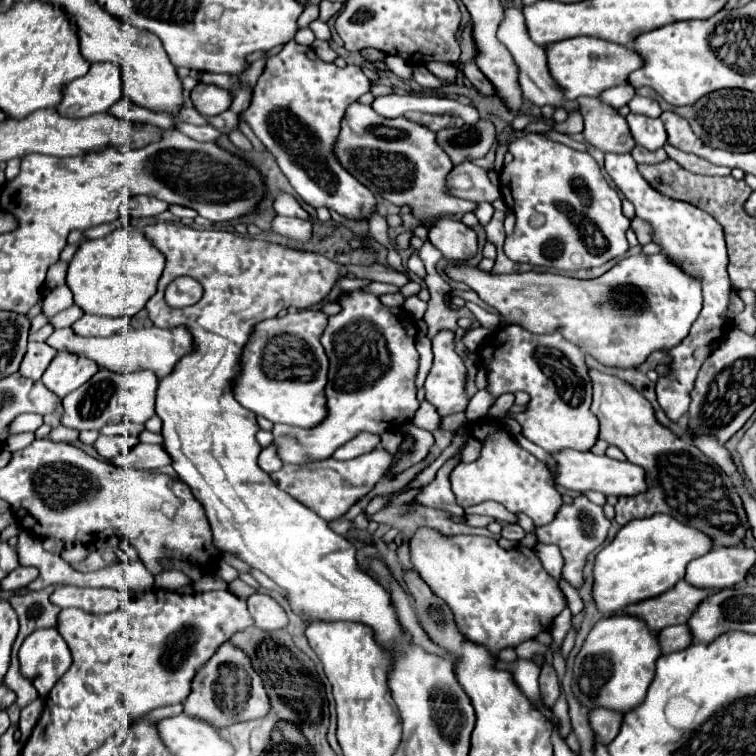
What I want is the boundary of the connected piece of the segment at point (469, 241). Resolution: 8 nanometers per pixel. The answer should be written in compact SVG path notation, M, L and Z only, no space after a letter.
M449 216L429 228L429 242L451 262L465 262L477 254L475 230Z

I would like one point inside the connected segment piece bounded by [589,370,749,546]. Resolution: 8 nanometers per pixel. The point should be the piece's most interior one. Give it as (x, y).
(681, 482)

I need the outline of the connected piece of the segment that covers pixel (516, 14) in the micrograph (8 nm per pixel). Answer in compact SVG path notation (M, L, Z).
M505 8L505 22L499 24L499 30L497 30L497 40L511 52L517 68L519 68L519 86L523 90L523 96L527 100L531 100L533 104L537 106L545 106L545 104L553 104L555 108L563 106L565 110L573 110L577 108L577 102L571 102L571 100L565 100L565 96L561 94L561 90L555 86L549 70L547 70L547 58L545 58L545 50L541 46L537 46L529 34L527 34L527 28L525 28L525 20L523 20L523 14L521 10L517 8Z

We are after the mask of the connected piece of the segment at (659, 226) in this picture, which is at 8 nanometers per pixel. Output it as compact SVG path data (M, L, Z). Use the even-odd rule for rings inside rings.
M605 154L605 170L613 178L615 186L623 192L623 196L635 206L635 216L651 224L651 236L653 242L661 246L661 252L673 260L673 264L679 264L687 274L701 280L701 292L703 292L703 310L693 324L689 336L675 348L667 350L667 356L671 358L667 366L667 374L659 378L657 382L657 400L663 412L669 420L677 422L685 416L689 402L691 402L691 390L695 386L695 378L699 372L699 366L711 352L715 352L715 346L719 344L721 336L729 330L727 320L727 308L729 308L729 294L731 294L731 282L727 274L729 258L727 248L723 240L723 228L717 224L717 220L703 212L701 208L695 208L693 204L687 204L683 200L671 200L669 196L663 196L661 192L655 192L647 180L637 170L635 160L629 154Z

